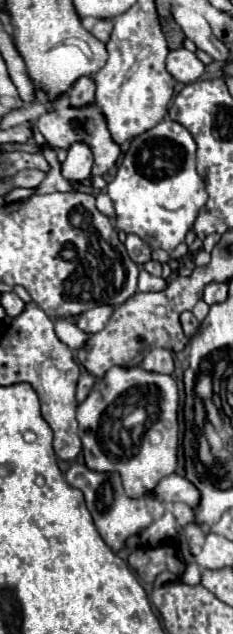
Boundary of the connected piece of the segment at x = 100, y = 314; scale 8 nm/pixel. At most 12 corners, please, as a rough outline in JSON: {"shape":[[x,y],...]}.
{"shape":[[99,305],[81,313],[77,325],[97,333],[109,321],[113,307]]}

